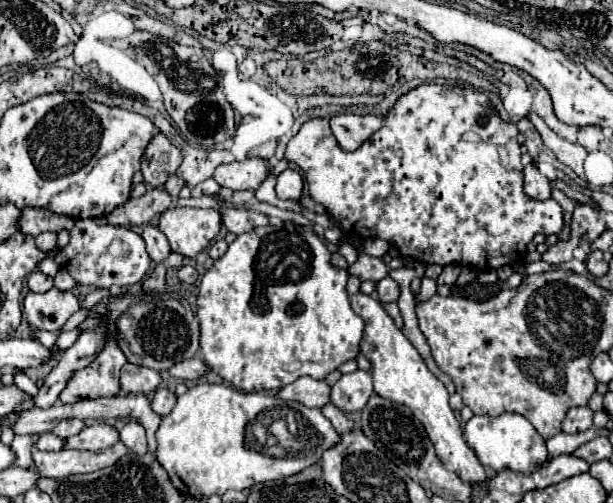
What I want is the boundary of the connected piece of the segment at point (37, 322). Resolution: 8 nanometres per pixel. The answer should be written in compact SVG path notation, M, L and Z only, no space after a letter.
M52 287L46 293L28 293L24 299L24 313L32 327L40 331L58 331L80 309L80 301L70 291Z

